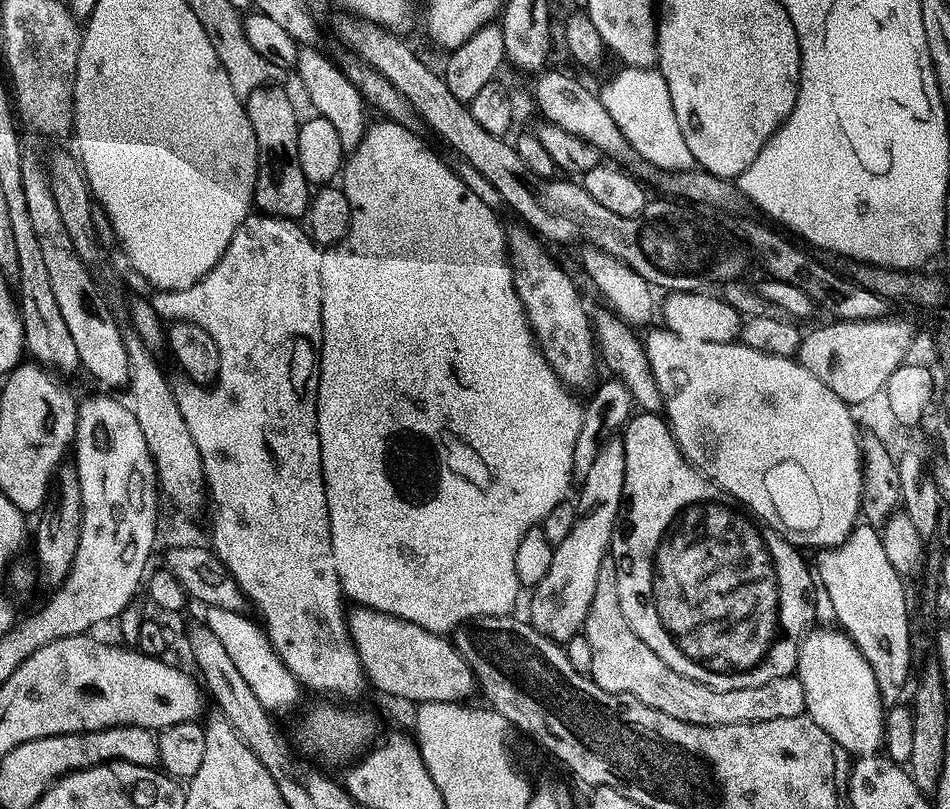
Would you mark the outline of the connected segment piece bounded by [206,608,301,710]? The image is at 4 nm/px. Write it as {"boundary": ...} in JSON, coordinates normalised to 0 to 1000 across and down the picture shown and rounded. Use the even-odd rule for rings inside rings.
{"boundary":[[[219,752],[217,759],[219,776],[229,784],[229,794],[234,794],[234,799],[238,799],[238,808],[246,813],[246,823],[251,823],[255,838],[259,838],[259,843],[263,843],[263,853],[272,858],[272,868],[276,868],[276,873],[283,878],[309,874],[317,852],[303,824],[295,817],[293,807],[287,803],[277,775],[268,765],[260,766],[260,760],[252,756]]]}

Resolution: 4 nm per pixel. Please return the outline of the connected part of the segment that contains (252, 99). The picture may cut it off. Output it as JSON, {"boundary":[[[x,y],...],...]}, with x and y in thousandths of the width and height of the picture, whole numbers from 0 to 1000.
{"boundary":[[[295,106],[268,109],[259,120],[259,132],[263,156],[267,156],[274,192],[274,209],[269,216],[268,256],[283,267],[300,267],[302,272],[315,273],[325,260],[326,225],[318,215],[318,205],[314,200],[316,153],[314,147],[312,148],[312,133]]]}

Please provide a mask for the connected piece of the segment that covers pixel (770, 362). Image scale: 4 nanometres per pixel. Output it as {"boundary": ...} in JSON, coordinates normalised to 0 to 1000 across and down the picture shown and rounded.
{"boundary":[[[700,403],[688,404],[683,404],[681,407],[683,410],[677,412],[677,430],[682,444],[683,455],[688,465],[688,472],[692,473],[692,482],[696,485],[698,513],[707,532],[708,544],[716,553],[716,560],[722,566],[727,565],[746,593],[751,593],[766,612],[786,624],[797,639],[807,635],[809,623],[813,627],[814,635],[821,642],[822,649],[820,648],[820,651],[835,669],[841,670],[843,674],[845,674],[844,671],[852,672],[853,676],[859,677],[858,680],[876,677],[878,674],[886,671],[897,659],[898,651],[906,637],[905,617],[909,613],[907,534],[898,514],[898,506],[889,499],[886,492],[882,492],[882,488],[878,487],[878,482],[874,482],[873,477],[866,476],[838,443],[833,440],[812,440],[778,423],[757,425],[756,423],[716,418],[714,413],[707,412]]]}

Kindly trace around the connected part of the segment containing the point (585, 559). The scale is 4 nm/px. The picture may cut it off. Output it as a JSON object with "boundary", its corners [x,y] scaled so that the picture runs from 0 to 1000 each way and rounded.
{"boundary":[[[643,541],[629,556],[629,564],[622,574],[621,581],[611,602],[611,614],[605,614],[606,639],[600,654],[600,660],[591,672],[581,679],[581,693],[569,717],[559,728],[560,748],[554,758],[561,778],[567,781],[574,792],[586,791],[589,799],[597,797],[599,791],[612,785],[617,759],[621,754],[621,744],[625,744],[625,724],[628,722],[629,705],[633,703],[634,692],[641,686],[646,659],[649,656],[648,642],[654,642],[657,617],[657,587],[659,586],[659,561],[657,546],[653,541]]]}

